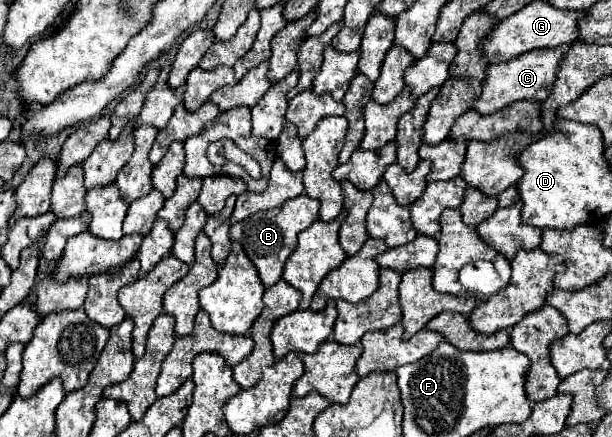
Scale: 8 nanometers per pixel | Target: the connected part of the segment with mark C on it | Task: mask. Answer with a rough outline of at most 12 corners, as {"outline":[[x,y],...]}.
{"outline":[[571,44],[491,64],[473,104],[495,114],[545,100]]}

